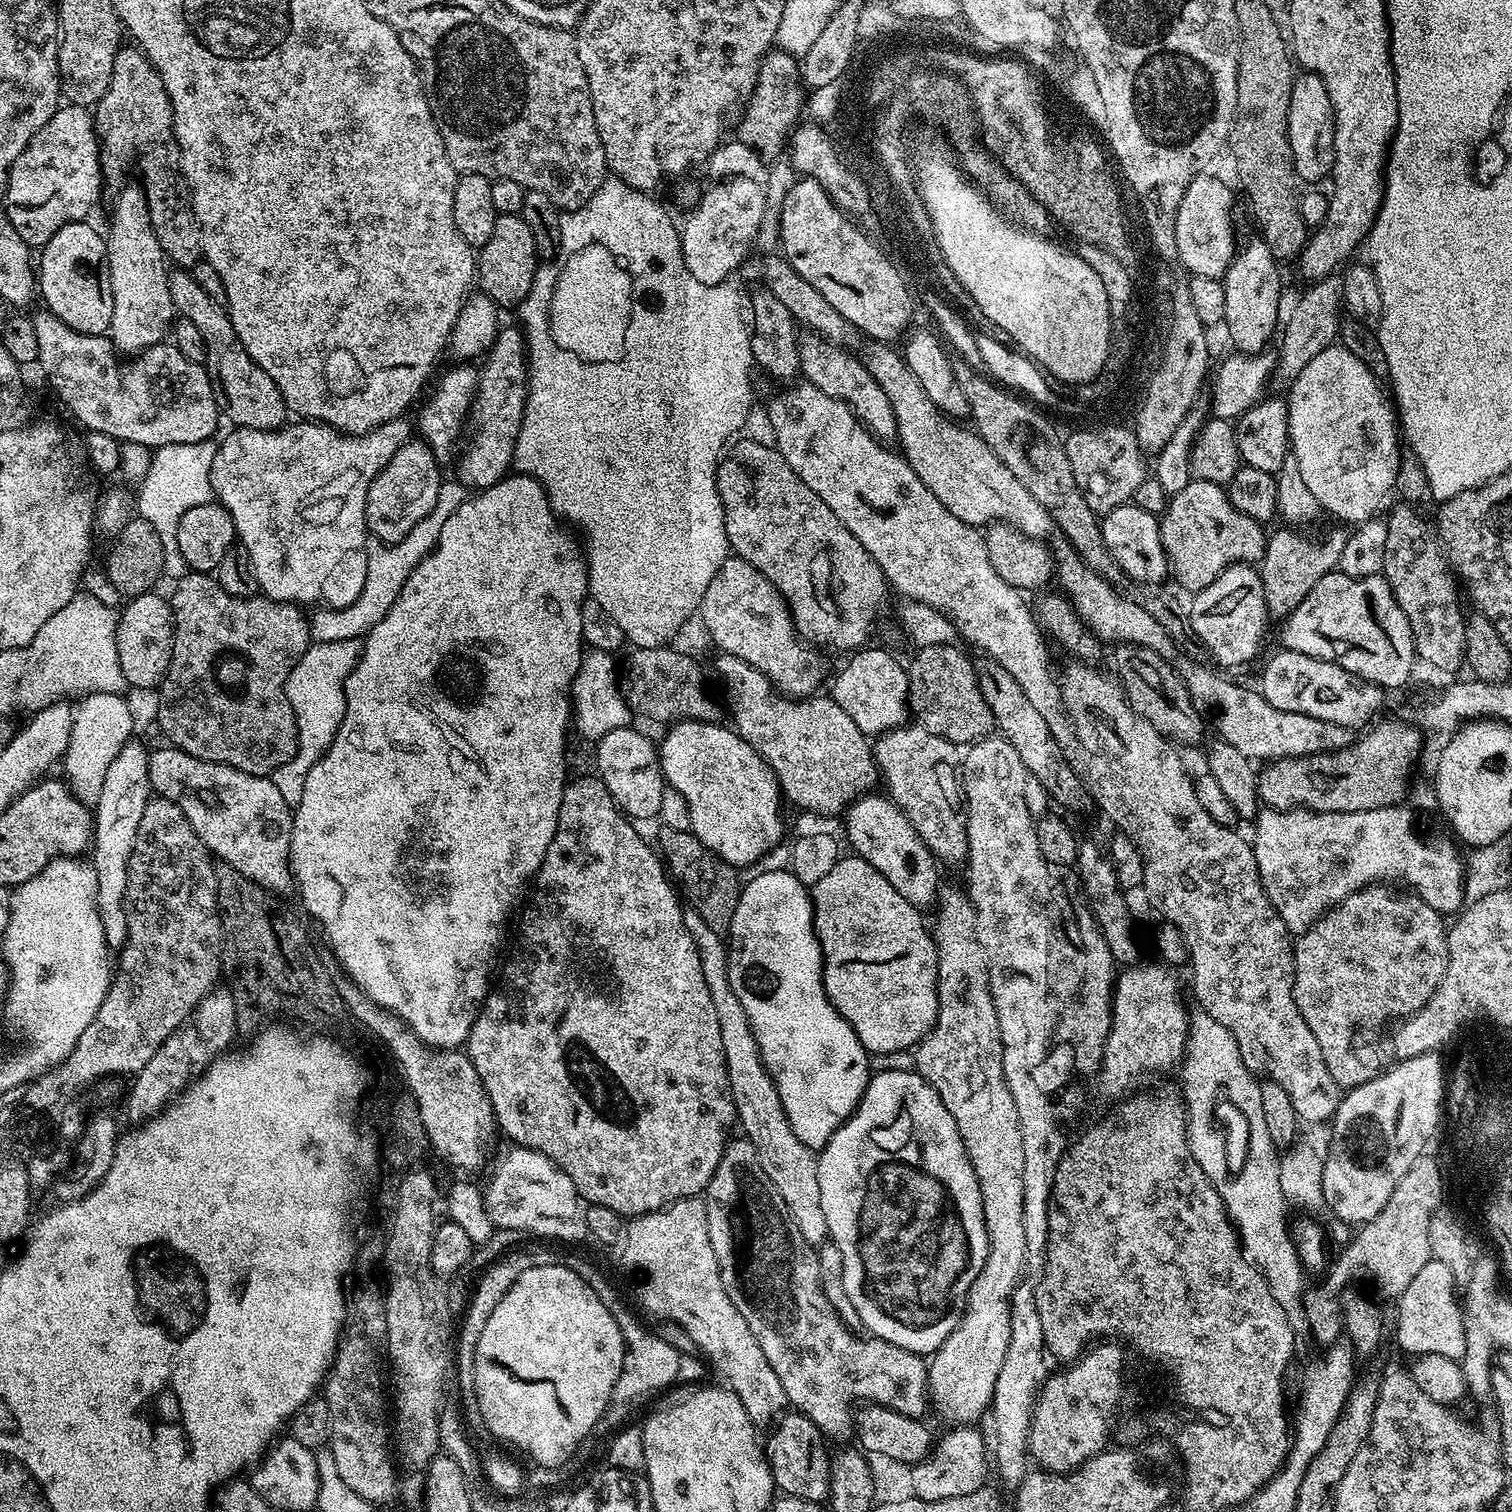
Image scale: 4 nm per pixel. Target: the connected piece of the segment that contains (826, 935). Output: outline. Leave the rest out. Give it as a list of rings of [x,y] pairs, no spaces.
[[[848,854],[848,857],[845,855],[840,858],[821,881],[811,885],[810,895],[812,898],[812,925],[824,959],[824,989],[832,1005],[840,1011],[842,1018],[846,1018],[846,1022],[850,1022],[854,1034],[858,1034],[862,1046],[869,1054],[890,1054],[915,1049],[923,1036],[934,1026],[938,1010],[936,942],[932,938],[929,925],[927,923],[924,925],[924,920],[920,917],[923,916],[921,909],[910,906],[910,902],[906,902],[906,898],[902,898],[902,894],[898,894],[898,890],[894,890],[894,886],[890,886],[890,882],[886,878],[882,878],[882,874],[878,874],[878,870],[874,870],[874,866],[870,866],[870,862],[866,862],[861,856],[855,854]]]

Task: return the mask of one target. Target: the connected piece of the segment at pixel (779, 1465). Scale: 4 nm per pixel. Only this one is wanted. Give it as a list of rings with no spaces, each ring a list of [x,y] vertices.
[[[788,1415],[779,1417],[778,1423],[767,1433],[769,1434],[768,1444],[766,1440],[763,1445],[764,1455],[767,1456],[772,1471],[772,1481],[785,1496],[806,1498],[817,1502],[827,1501],[832,1462],[826,1438],[820,1433],[818,1426],[814,1426],[814,1422],[810,1422],[805,1416]]]

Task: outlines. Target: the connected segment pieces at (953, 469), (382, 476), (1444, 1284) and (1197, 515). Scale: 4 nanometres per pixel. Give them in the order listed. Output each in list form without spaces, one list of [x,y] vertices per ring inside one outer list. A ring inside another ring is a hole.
[[[872,342],[867,346],[869,348],[862,354],[862,361],[874,382],[878,382],[878,386],[882,388],[882,394],[890,398],[899,451],[914,470],[914,474],[918,474],[918,478],[922,478],[925,486],[932,491],[934,498],[938,498],[938,502],[942,502],[942,506],[946,506],[946,510],[950,510],[954,518],[967,524],[987,526],[993,522],[1003,522],[1030,538],[1047,541],[1048,535],[1057,531],[1057,526],[1050,518],[1046,506],[1042,506],[1042,502],[1038,502],[1038,498],[1034,498],[1034,494],[1030,494],[1030,490],[1026,490],[1026,486],[1022,486],[1022,482],[1018,482],[1018,478],[1014,478],[1014,474],[1006,470],[998,454],[994,454],[994,450],[990,450],[990,446],[986,446],[983,438],[977,436],[971,427],[959,428],[955,419],[945,416],[938,410],[938,406],[934,406],[934,402],[930,402],[926,390],[922,390],[922,385],[918,378],[914,378],[910,366],[906,366],[903,355],[897,349],[896,352],[892,349],[895,347],[884,342]]]
[[[409,438],[386,462],[386,466],[370,482],[366,494],[364,522],[369,533],[377,541],[396,544],[434,510],[438,502],[441,465],[431,448],[419,438]]]
[[[1435,1259],[1428,1260],[1418,1274],[1414,1274],[1406,1290],[1395,1301],[1396,1304],[1396,1344],[1404,1352],[1409,1352],[1409,1357],[1424,1357],[1428,1354],[1440,1354],[1445,1358],[1459,1361],[1466,1350],[1464,1323],[1460,1318],[1462,1311],[1458,1301],[1458,1284],[1456,1288],[1457,1273],[1450,1266]]]
[[[1192,479],[1178,495],[1171,497],[1168,507],[1164,509],[1158,520],[1158,535],[1162,538],[1162,546],[1166,550],[1167,568],[1171,579],[1176,579],[1188,594],[1195,594],[1210,586],[1219,572],[1225,572],[1232,564],[1255,565],[1264,557],[1268,545],[1268,536],[1264,532],[1265,525],[1259,520],[1250,518],[1250,514],[1242,514],[1234,502],[1230,502],[1227,491],[1221,485],[1210,481]]]

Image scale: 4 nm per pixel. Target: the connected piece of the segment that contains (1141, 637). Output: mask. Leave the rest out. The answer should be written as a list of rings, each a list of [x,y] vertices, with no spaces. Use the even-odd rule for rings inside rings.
[[[1059,534],[1053,536],[1053,540],[1050,540],[1050,551],[1054,561],[1055,579],[1057,581],[1060,579],[1060,584],[1064,587],[1061,588],[1063,595],[1072,601],[1073,608],[1080,615],[1080,621],[1097,641],[1109,640],[1109,645],[1112,646],[1137,644],[1146,646],[1162,657],[1171,657],[1172,648],[1174,649],[1172,637],[1151,614],[1145,611],[1143,605],[1119,596],[1116,593],[1119,591],[1113,585],[1088,569],[1086,562],[1082,562],[1082,558],[1068,544],[1065,536]]]

